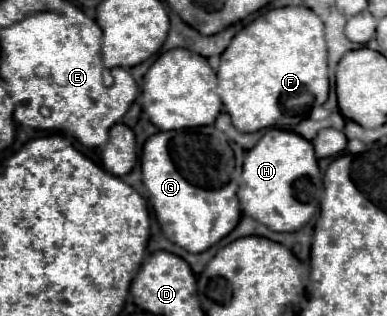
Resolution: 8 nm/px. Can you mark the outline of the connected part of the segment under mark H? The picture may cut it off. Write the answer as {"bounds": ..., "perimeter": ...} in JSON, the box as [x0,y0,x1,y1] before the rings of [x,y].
{"bounds":[237,129,323,233],"perimeter":[[[269,129],[253,149],[247,151],[237,191],[241,211],[271,231],[291,233],[301,229],[317,211],[323,181],[311,141],[285,129]]]}

